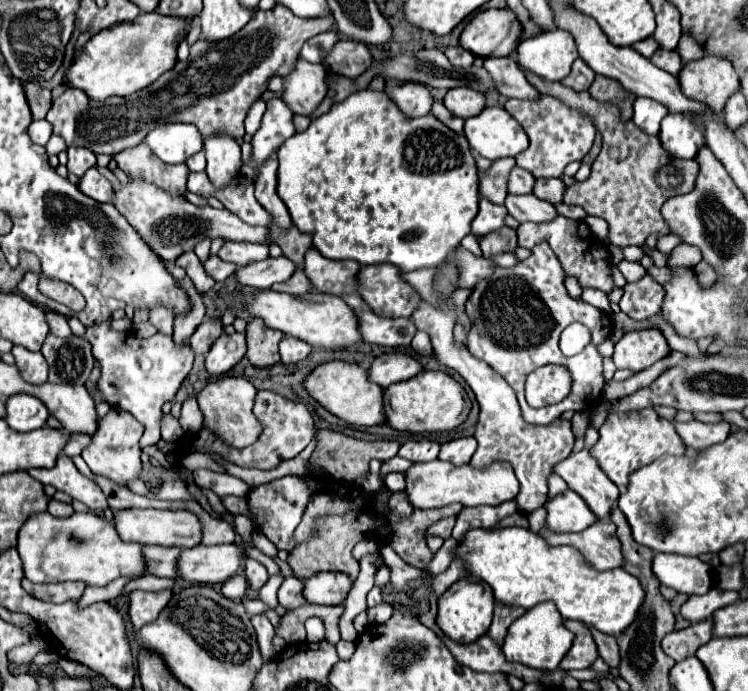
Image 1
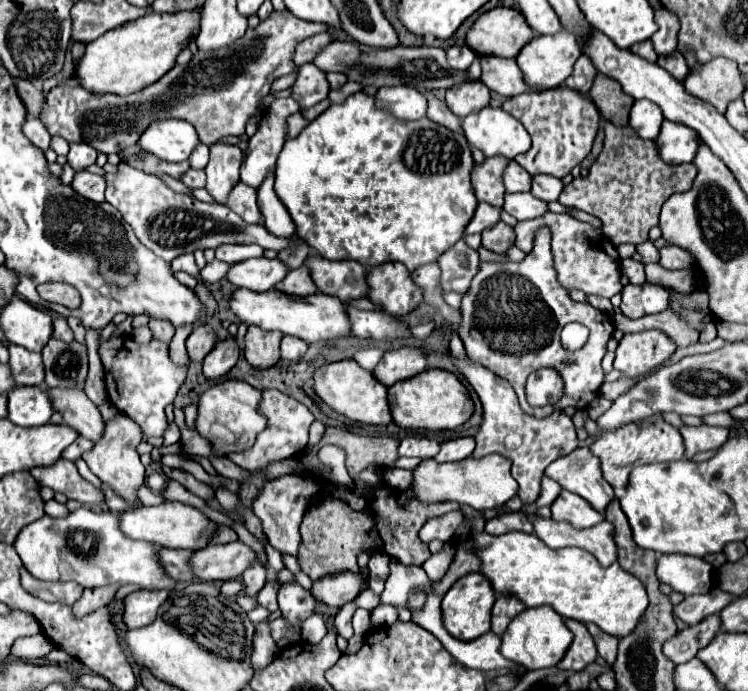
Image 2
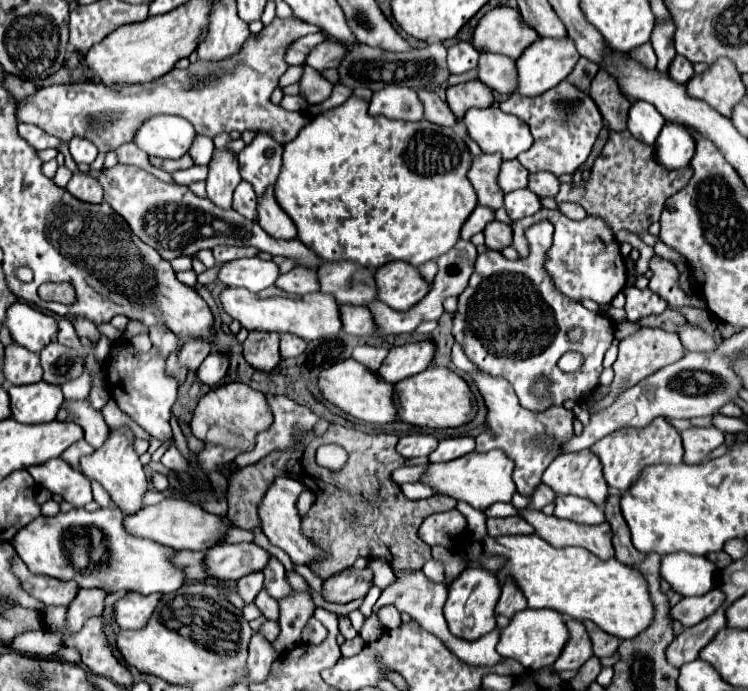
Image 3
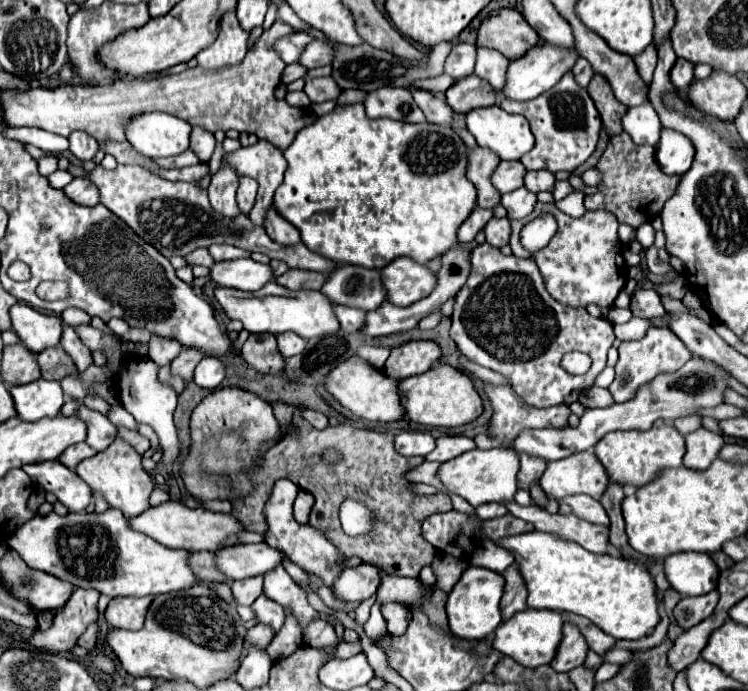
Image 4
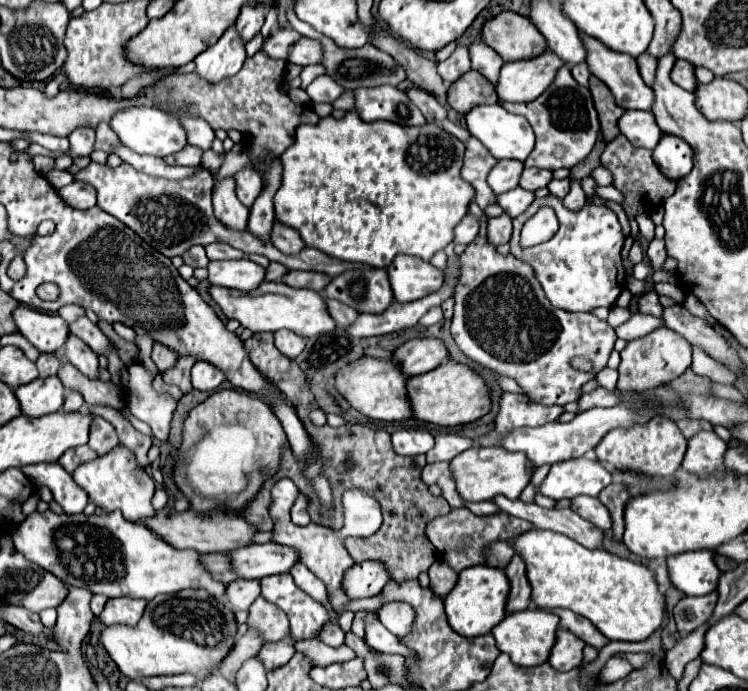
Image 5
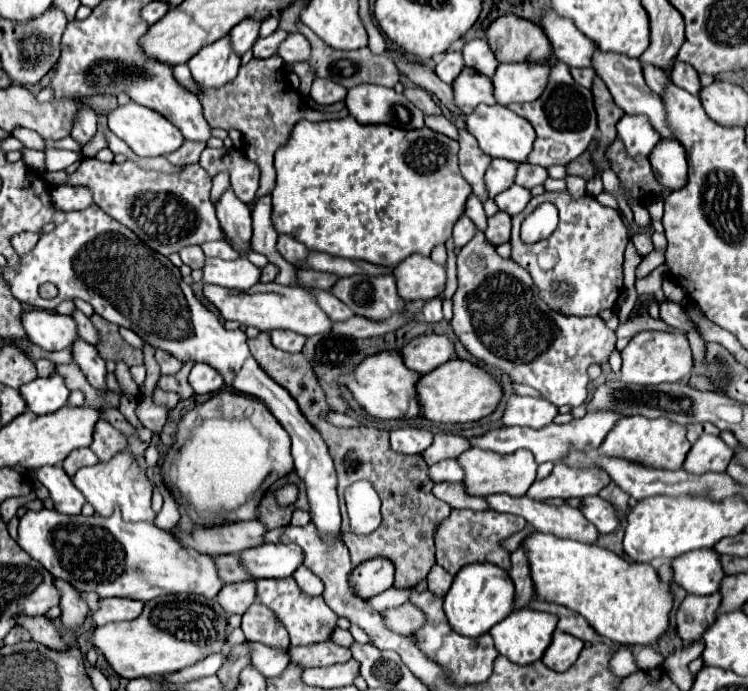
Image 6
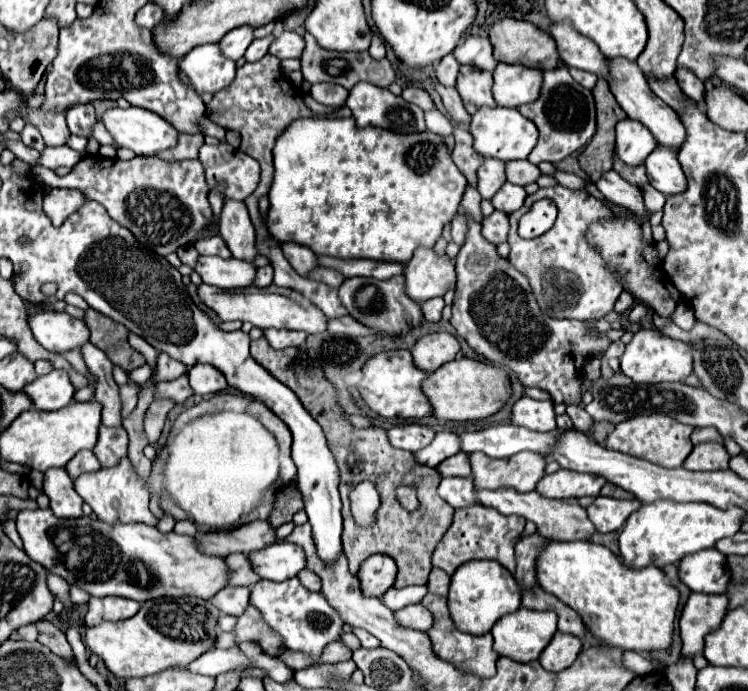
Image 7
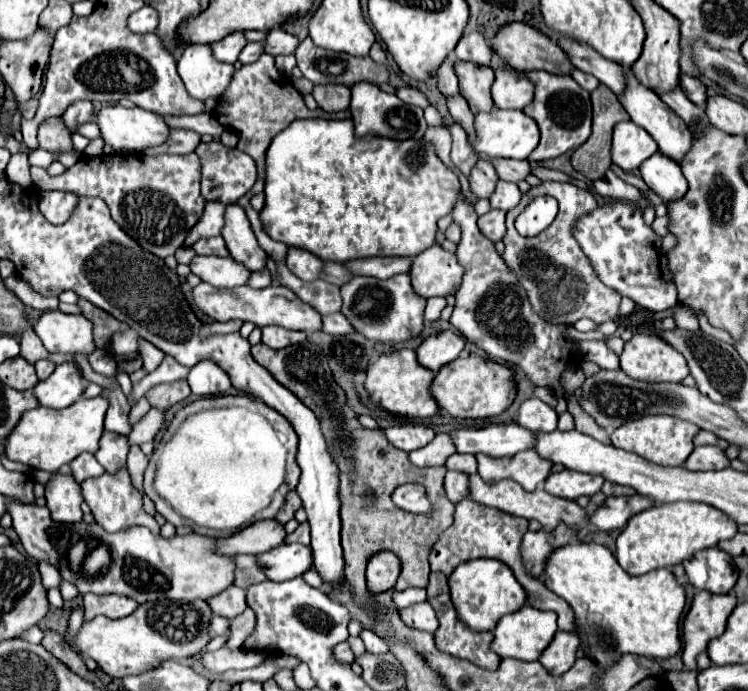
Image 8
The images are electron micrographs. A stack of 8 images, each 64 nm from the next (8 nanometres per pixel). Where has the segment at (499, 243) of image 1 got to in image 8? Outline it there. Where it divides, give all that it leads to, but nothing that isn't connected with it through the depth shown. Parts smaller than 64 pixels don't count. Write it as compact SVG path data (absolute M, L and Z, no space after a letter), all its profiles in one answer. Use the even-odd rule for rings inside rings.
M490 210L488 214L484 214L484 216L478 218L478 226L480 226L482 234L488 240L500 242L504 238L504 232L506 232L504 218L506 218L506 212L502 212L502 210Z

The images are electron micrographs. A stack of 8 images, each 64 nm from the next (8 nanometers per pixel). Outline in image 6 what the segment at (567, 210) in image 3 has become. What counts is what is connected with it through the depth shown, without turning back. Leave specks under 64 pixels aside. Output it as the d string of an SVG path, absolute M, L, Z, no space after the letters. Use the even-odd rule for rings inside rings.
M566 176L568 182L568 192L572 198L582 198L586 194L586 182L578 176Z

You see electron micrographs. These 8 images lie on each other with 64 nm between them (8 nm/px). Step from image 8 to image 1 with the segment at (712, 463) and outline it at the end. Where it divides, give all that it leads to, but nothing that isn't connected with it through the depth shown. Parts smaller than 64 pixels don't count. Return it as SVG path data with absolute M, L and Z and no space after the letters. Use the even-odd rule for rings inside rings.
M690 420L690 422L676 422L674 426L676 426L676 432L680 434L680 438L684 440L684 444L694 450L708 448L712 444L726 440L732 430L732 426L728 422L704 424L698 420Z

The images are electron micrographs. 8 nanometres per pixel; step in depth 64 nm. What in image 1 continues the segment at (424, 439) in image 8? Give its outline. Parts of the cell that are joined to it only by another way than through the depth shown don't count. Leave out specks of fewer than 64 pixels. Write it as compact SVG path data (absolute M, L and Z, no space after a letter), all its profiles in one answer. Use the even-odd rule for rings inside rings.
M428 438L422 440L408 440L406 444L402 444L398 456L410 460L410 462L430 462L436 460L440 452L440 444Z

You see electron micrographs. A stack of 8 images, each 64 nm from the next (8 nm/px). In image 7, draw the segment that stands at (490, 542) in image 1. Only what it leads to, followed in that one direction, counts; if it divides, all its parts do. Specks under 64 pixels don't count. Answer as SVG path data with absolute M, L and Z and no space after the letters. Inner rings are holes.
M548 540L536 558L540 588L576 610L592 636L608 646L634 652L666 650L672 644L678 590L666 584L664 572L652 568L628 568L606 546L594 542Z

